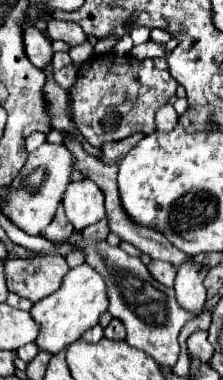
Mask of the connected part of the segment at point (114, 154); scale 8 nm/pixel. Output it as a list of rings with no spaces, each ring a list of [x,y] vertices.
[[[135,133],[135,135],[131,135],[129,139],[121,139],[121,141],[117,141],[117,143],[107,143],[107,147],[103,147],[103,157],[101,157],[101,159],[103,159],[105,163],[117,165],[117,163],[123,159],[123,155],[127,155],[129,149],[135,147],[135,143],[137,143],[141,137],[143,137],[143,133]]]

